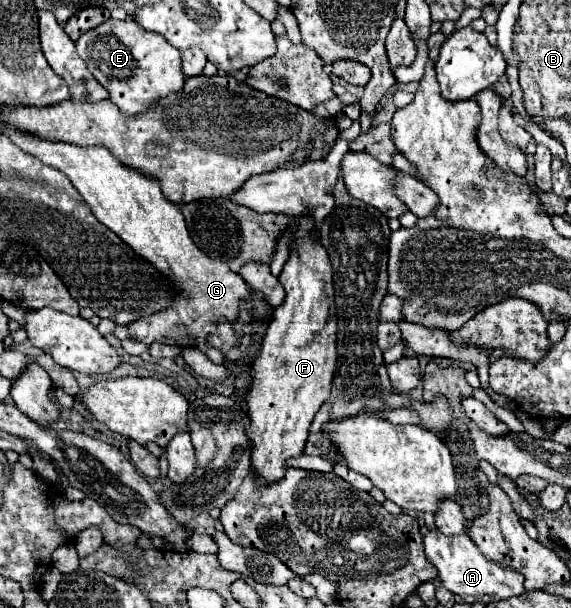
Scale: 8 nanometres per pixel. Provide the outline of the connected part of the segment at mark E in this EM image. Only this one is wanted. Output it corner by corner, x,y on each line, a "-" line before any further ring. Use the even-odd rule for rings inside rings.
132,18
128,20
106,20
100,26
84,32
76,40
78,56
86,62
94,78
108,90
110,100
120,108
122,114
134,116
150,108
152,100
180,92
184,84
180,52
156,32
144,30

